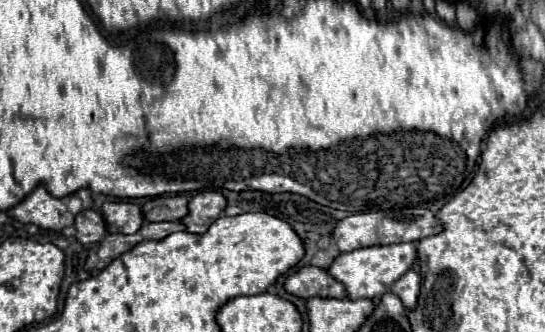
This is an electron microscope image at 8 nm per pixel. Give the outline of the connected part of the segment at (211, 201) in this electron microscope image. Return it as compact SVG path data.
M199 192L189 200L189 214L181 220L191 234L205 234L211 222L215 222L225 210L227 202L219 192Z

